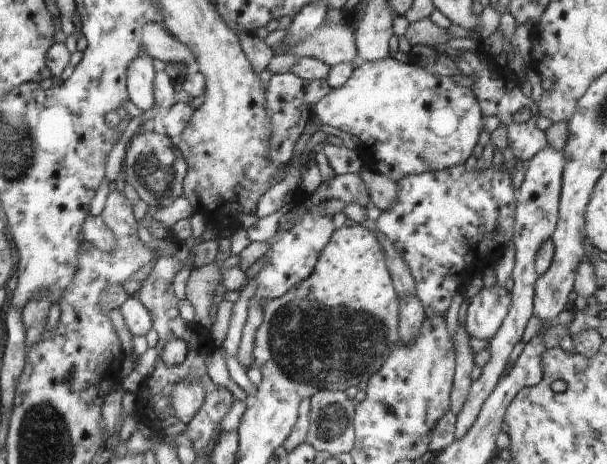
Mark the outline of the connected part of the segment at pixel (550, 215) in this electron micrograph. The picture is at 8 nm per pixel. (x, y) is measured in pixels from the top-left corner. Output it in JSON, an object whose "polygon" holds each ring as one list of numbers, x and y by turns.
{"polygon":[[549,145,528,161,524,181,516,193,515,222,511,239,515,245,516,255,515,266,509,280,512,301,504,321,489,341,488,348,491,353,489,362,482,368,480,377,471,383,467,398,457,413,456,440,467,435,467,431,474,425,488,394,492,393,494,386,506,372,508,357,514,345,521,341,526,323,532,317,535,283,539,276,535,270,535,257,537,249,545,239,551,237,559,220,559,197,565,161,563,151,555,150]]}

